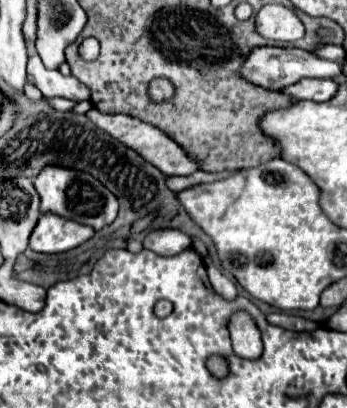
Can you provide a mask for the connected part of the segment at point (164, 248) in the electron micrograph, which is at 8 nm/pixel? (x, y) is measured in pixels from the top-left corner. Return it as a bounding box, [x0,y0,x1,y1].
[143,228,191,256]

